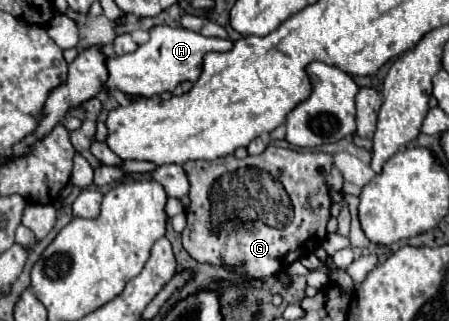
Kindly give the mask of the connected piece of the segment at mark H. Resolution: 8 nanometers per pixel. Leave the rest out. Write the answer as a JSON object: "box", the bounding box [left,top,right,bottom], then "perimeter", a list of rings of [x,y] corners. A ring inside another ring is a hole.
{"box":[105,25,233,97],"perimeter":[[[157,25],[149,29],[149,41],[139,45],[135,53],[105,57],[105,67],[109,71],[105,89],[119,89],[125,95],[139,95],[139,97],[153,97],[161,95],[163,91],[173,91],[181,81],[195,81],[199,77],[205,53],[229,51],[231,47],[233,43],[229,39],[203,37],[183,27]]]}

